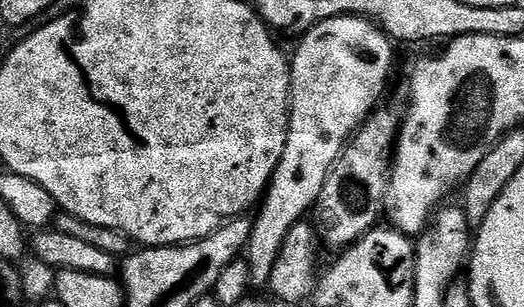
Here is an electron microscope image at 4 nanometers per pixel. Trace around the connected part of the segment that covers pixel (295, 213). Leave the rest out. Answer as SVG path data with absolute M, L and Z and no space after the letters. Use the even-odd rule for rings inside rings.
M333 17L332 19L324 19L324 23L312 27L312 31L301 34L299 41L302 42L299 43L294 57L292 53L292 60L290 61L290 130L288 131L288 139L284 147L284 155L282 156L281 163L276 167L274 178L270 181L270 188L266 190L260 204L257 206L256 214L258 213L258 217L255 216L253 218L252 235L246 245L244 254L244 260L248 263L248 271L250 272L250 284L255 290L265 290L269 286L272 279L272 267L276 267L276 259L280 255L280 247L284 247L284 239L288 239L288 231L292 231L292 227L296 227L296 223L303 220L313 210L315 203L320 199L320 191L324 191L324 183L328 179L332 167L340 159L343 151L346 150L346 144L354 136L354 132L366 122L366 118L375 109L379 108L381 101L378 100L386 93L386 84L390 81L390 68L394 65L395 46L390 38L366 17Z

